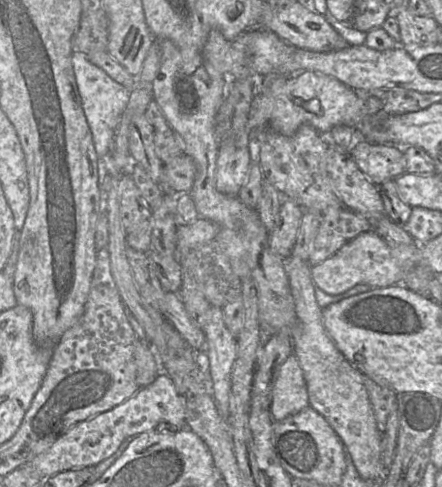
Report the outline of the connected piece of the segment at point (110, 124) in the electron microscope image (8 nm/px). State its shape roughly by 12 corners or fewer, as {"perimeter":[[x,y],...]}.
{"perimeter":[[72,54],[98,157],[109,157],[131,89]]}

